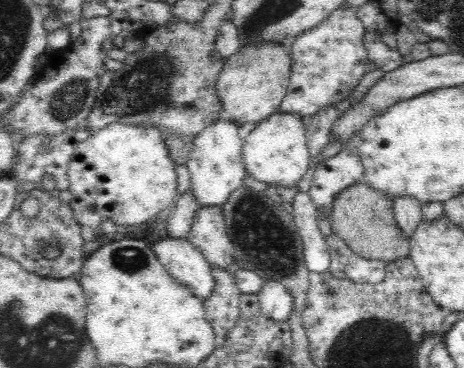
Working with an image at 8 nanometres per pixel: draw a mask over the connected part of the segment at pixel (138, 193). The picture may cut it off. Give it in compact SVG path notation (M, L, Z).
M113 122L92 133L86 140L73 148L73 154L67 168L69 190L72 198L69 201L74 218L80 226L88 226L98 232L101 220L112 219L121 229L125 225L142 224L164 208L172 205L177 199L176 165L170 158L161 130L156 128L138 128L138 126Z

